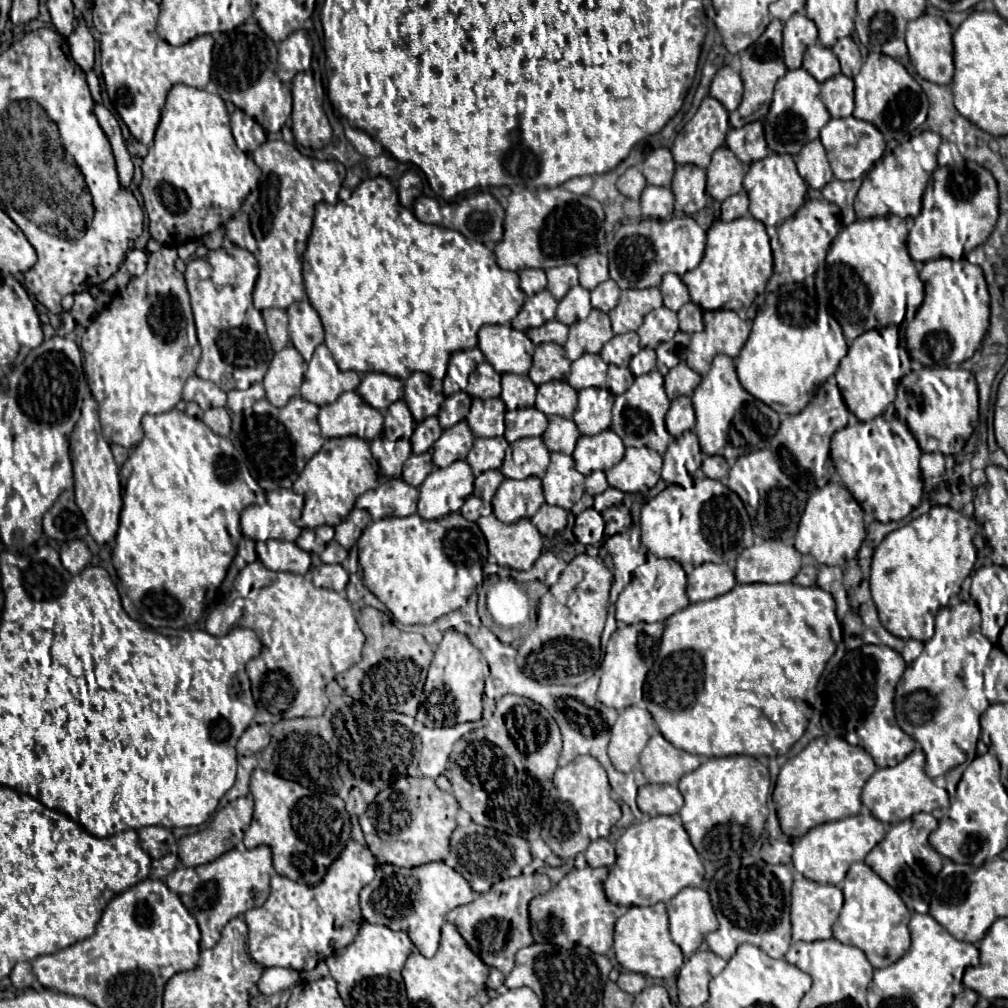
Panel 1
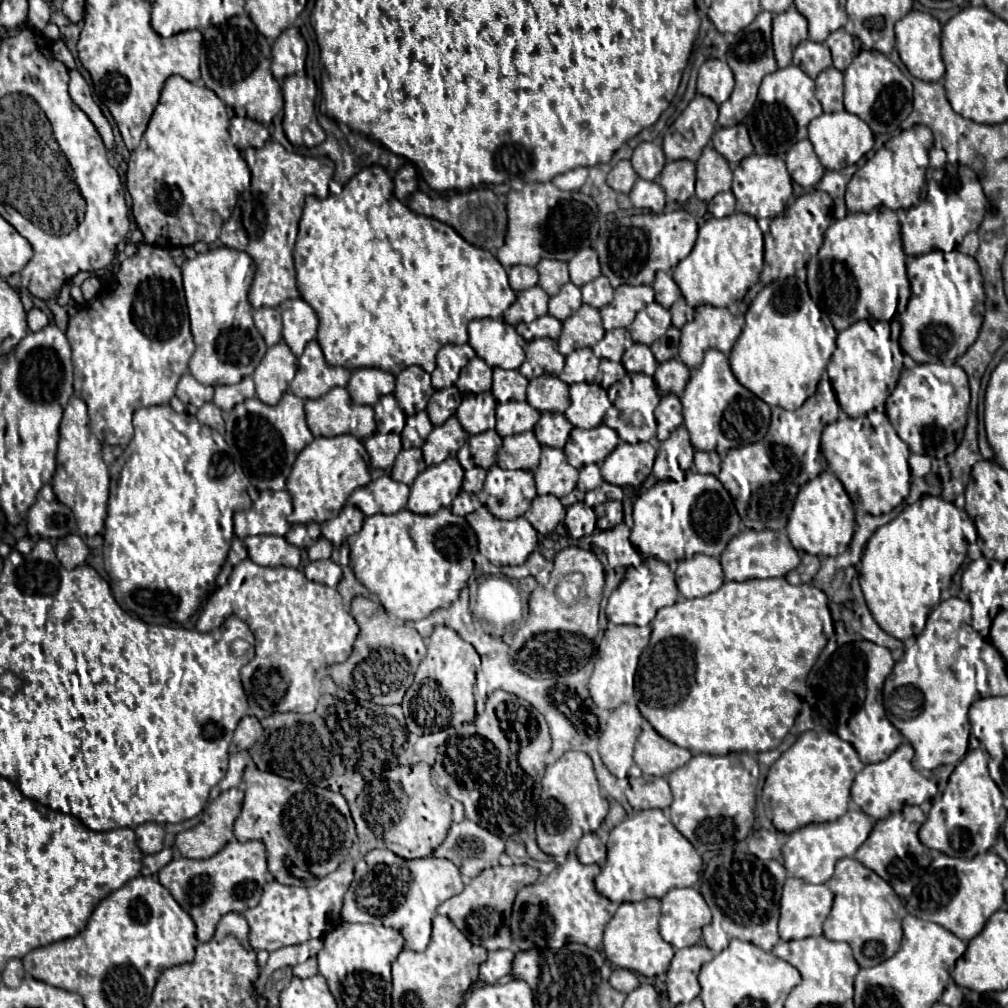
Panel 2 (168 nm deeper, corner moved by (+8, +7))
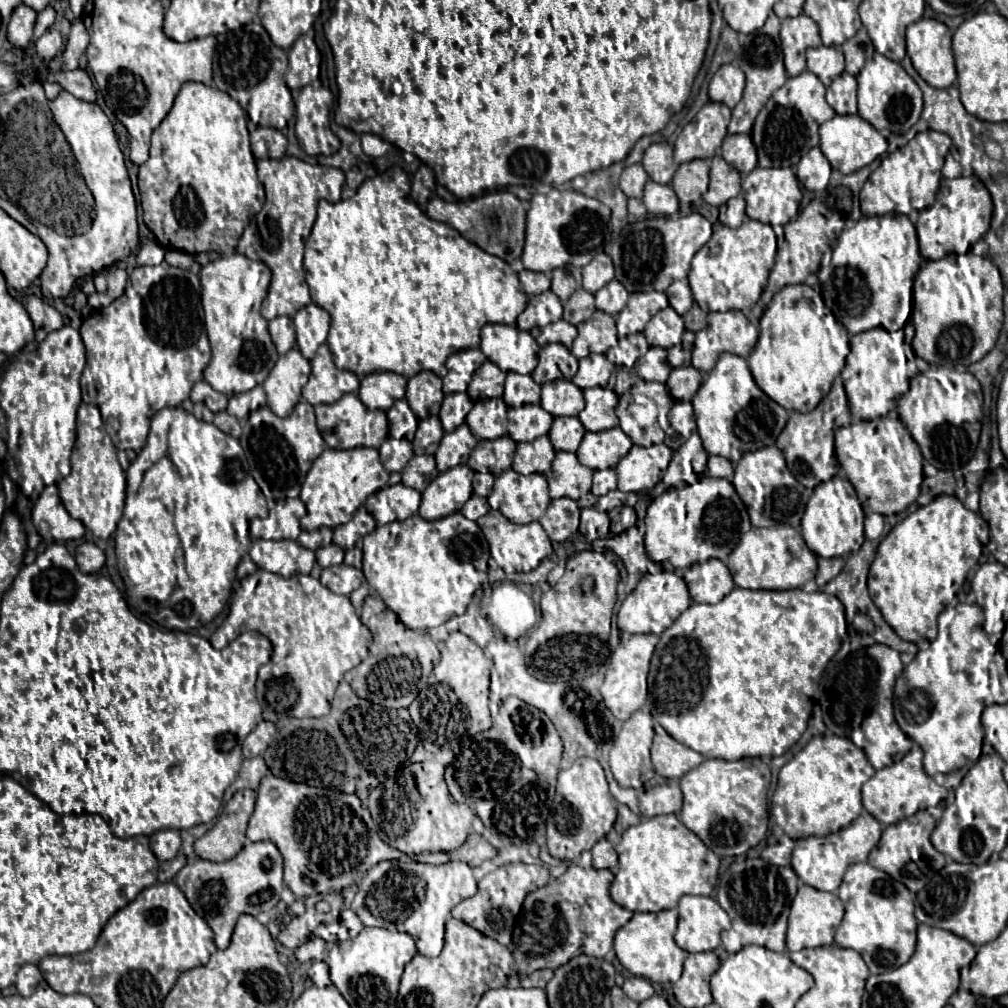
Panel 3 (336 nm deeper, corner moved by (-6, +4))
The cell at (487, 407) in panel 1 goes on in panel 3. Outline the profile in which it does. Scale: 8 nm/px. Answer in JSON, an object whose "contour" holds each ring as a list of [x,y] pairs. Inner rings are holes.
{"contour":[[[502,399],[476,401],[472,411],[466,415],[470,431],[478,439],[494,439],[506,435],[506,403]]]}

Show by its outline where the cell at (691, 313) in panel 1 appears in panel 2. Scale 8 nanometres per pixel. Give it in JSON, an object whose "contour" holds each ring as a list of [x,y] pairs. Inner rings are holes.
{"contour":[[[680,298],[680,300],[670,308],[670,314],[672,314],[672,326],[682,328],[686,322],[690,322],[690,320],[692,320],[694,310],[686,304],[686,300],[684,300],[684,298]]]}

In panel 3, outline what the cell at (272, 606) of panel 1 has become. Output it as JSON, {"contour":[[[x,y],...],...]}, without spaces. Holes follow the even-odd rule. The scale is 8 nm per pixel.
{"contour":[[[262,571],[244,577],[234,591],[230,611],[222,625],[212,633],[210,643],[216,649],[226,647],[243,631],[260,631],[272,641],[272,661],[260,667],[258,681],[256,681],[257,699],[266,701],[274,709],[286,709],[292,717],[324,717],[330,711],[330,697],[334,695],[342,675],[352,667],[360,665],[362,659],[368,657],[368,647],[372,643],[370,629],[360,621],[354,611],[354,605],[346,595],[336,595],[326,589],[318,579],[310,575],[292,575],[282,577],[278,573]]]}

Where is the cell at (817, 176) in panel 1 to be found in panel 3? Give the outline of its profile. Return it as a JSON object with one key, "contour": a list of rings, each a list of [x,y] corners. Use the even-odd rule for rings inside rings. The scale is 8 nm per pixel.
{"contour":[[[820,147],[810,149],[798,163],[798,179],[800,183],[808,189],[808,191],[824,191],[828,187],[830,181],[830,173],[832,167],[828,163],[828,159],[824,157],[824,153],[820,151]]]}

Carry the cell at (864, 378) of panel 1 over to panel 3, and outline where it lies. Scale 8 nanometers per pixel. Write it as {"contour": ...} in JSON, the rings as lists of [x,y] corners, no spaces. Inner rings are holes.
{"contour":[[[882,327],[852,335],[850,339],[850,355],[846,357],[842,379],[850,411],[856,419],[876,419],[888,415],[890,409],[896,409],[896,401],[904,393],[902,377],[898,377],[898,373],[894,371],[894,359],[888,349],[888,339],[890,335]]]}

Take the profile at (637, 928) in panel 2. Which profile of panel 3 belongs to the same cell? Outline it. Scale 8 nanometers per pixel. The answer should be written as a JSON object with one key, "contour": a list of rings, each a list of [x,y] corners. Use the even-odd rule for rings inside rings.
{"contour":[[[664,909],[658,913],[634,913],[632,919],[616,933],[616,957],[632,973],[654,983],[676,983],[684,969],[686,951],[674,943],[678,923],[678,909]]]}

